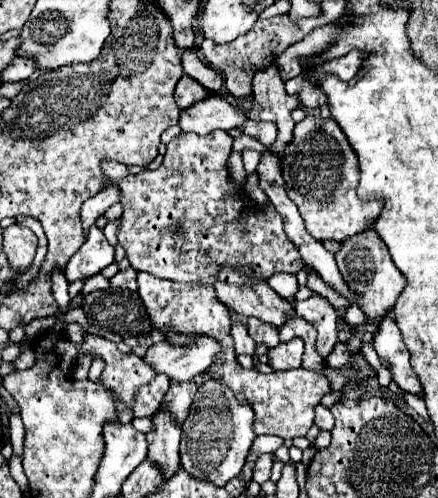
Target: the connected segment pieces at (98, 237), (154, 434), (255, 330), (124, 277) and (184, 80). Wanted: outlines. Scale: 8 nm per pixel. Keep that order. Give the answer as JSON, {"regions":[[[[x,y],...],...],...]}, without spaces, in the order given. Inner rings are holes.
{"regions":[[[[90,226],[82,248],[70,258],[64,274],[68,282],[78,278],[90,278],[98,274],[102,268],[110,266],[112,262],[114,262],[114,246],[108,244],[102,228]]],[[[166,402],[160,404],[158,412],[152,416],[152,430],[146,432],[148,438],[148,458],[164,468],[166,478],[170,478],[180,466],[178,446],[182,438],[182,424],[174,422],[172,412]]],[[[254,316],[246,320],[246,326],[248,326],[250,336],[252,336],[258,344],[262,342],[262,344],[266,344],[268,348],[274,348],[274,346],[280,342],[280,338],[278,338],[278,328],[270,326],[270,324],[254,318]]],[[[120,272],[120,274],[116,274],[116,276],[110,280],[110,284],[112,284],[114,288],[136,290],[136,274],[124,274],[124,272]]],[[[185,74],[178,81],[174,91],[176,104],[180,108],[190,108],[192,104],[196,104],[198,100],[204,100],[209,95],[207,89]]]]}

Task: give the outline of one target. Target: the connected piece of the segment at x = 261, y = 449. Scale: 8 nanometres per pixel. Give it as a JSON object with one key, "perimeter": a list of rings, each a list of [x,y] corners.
{"perimeter":[[[260,435],[254,440],[246,463],[241,471],[241,478],[245,482],[252,480],[253,468],[256,460],[267,453],[274,453],[284,443],[283,439],[273,435]]]}

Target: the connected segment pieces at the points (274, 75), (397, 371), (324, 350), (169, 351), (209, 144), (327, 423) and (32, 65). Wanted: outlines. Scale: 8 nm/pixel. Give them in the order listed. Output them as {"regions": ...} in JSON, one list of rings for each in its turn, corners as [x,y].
{"regions":[[[[276,62],[268,64],[264,70],[260,70],[254,76],[254,108],[250,116],[254,116],[256,122],[268,120],[276,122],[278,126],[278,138],[270,146],[272,152],[276,152],[282,158],[282,148],[290,142],[294,120],[290,118],[290,112],[300,104],[298,96],[292,96],[284,88],[284,80],[280,76],[280,68]]],[[[390,316],[380,320],[372,344],[374,344],[374,350],[378,352],[378,356],[388,362],[392,380],[404,392],[422,394],[422,386],[418,384],[418,378],[414,376],[414,370],[410,366],[410,352],[406,350],[402,334]]],[[[312,294],[308,300],[294,302],[294,310],[316,328],[316,332],[318,332],[316,334],[316,352],[322,358],[326,358],[334,350],[334,346],[340,342],[338,330],[342,324],[342,316],[330,302],[326,302],[318,294]]],[[[194,336],[188,344],[174,344],[168,338],[150,346],[144,360],[154,364],[156,372],[164,372],[170,378],[184,382],[208,370],[216,356],[222,352],[218,340],[210,336]]],[[[214,130],[206,136],[200,136],[196,132],[182,132],[178,134],[176,138],[172,138],[172,142],[168,144],[168,150],[164,154],[164,162],[158,170],[144,170],[140,174],[128,174],[122,182],[120,182],[120,188],[122,188],[122,206],[124,206],[124,212],[122,212],[122,222],[120,222],[120,230],[118,230],[118,242],[124,246],[126,250],[126,258],[130,260],[130,264],[136,268],[136,270],[144,270],[152,276],[158,276],[158,278],[168,278],[168,280],[178,280],[178,282],[200,282],[200,284],[214,284],[216,280],[226,280],[230,284],[242,284],[250,272],[248,268],[254,270],[254,278],[256,280],[268,280],[272,274],[276,272],[300,272],[302,270],[302,258],[298,256],[298,250],[294,248],[294,244],[288,240],[286,232],[284,232],[284,220],[282,216],[276,212],[276,208],[272,204],[268,206],[260,206],[260,204],[254,204],[252,200],[248,200],[248,196],[244,194],[244,190],[240,186],[236,186],[230,178],[228,178],[228,156],[232,152],[232,142],[234,138],[228,134],[228,132],[222,132],[222,130]]],[[[318,404],[318,406],[316,406],[316,420],[314,420],[314,424],[316,424],[320,430],[332,430],[332,426],[334,426],[334,416],[332,416],[332,412],[330,412],[326,406]]],[[[14,58],[14,64],[2,72],[4,82],[20,82],[26,80],[36,70],[36,60],[30,58]]]]}

